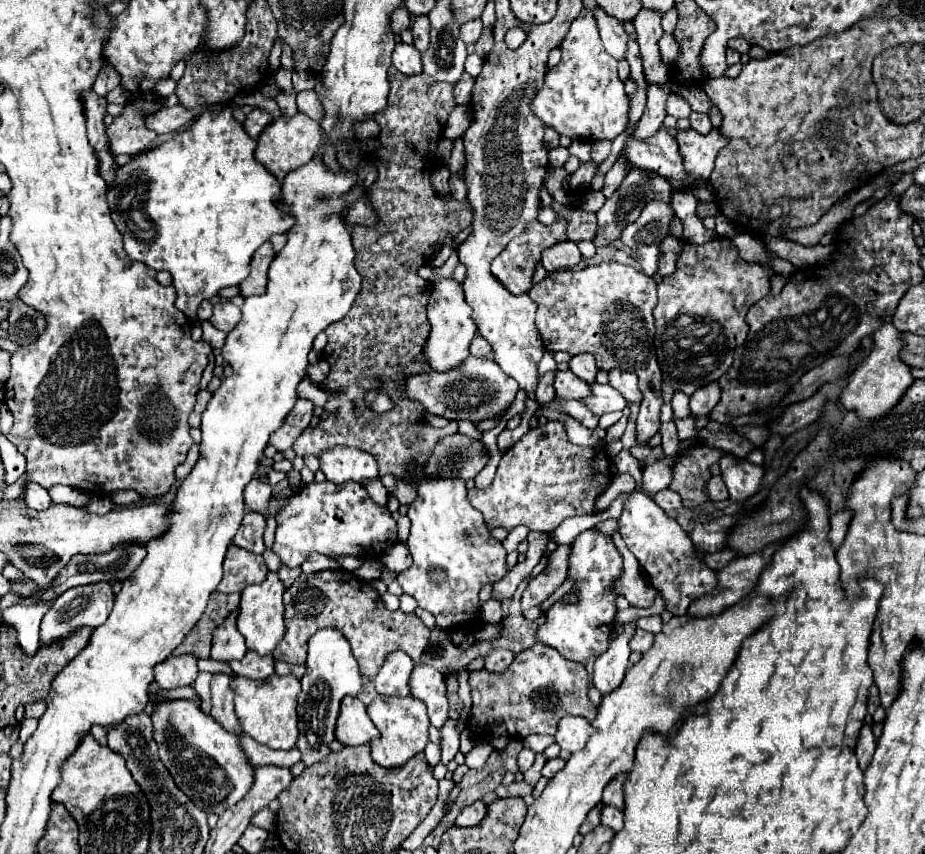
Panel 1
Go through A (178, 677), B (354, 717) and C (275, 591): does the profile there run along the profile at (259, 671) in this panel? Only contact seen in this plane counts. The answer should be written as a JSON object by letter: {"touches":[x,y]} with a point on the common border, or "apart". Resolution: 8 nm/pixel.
{"A":"apart","B":"apart","C":{"touches":[259,654]}}

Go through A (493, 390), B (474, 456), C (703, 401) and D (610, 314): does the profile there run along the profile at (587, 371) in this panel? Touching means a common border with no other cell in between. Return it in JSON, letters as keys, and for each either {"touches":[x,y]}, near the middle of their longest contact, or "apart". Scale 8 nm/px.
{"A":"apart","B":"apart","C":"apart","D":{"touches":[593,357]}}

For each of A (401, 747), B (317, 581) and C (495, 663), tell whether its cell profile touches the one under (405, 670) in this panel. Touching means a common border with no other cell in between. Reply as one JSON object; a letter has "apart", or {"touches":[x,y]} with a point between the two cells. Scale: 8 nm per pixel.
{"A":{"touches":[393,695]},"B":{"touches":[391,653]},"C":"apart"}

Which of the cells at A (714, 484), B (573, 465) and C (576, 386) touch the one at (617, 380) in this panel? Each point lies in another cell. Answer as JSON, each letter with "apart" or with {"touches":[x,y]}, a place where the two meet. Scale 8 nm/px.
{"A":"apart","B":"apart","C":"apart"}

